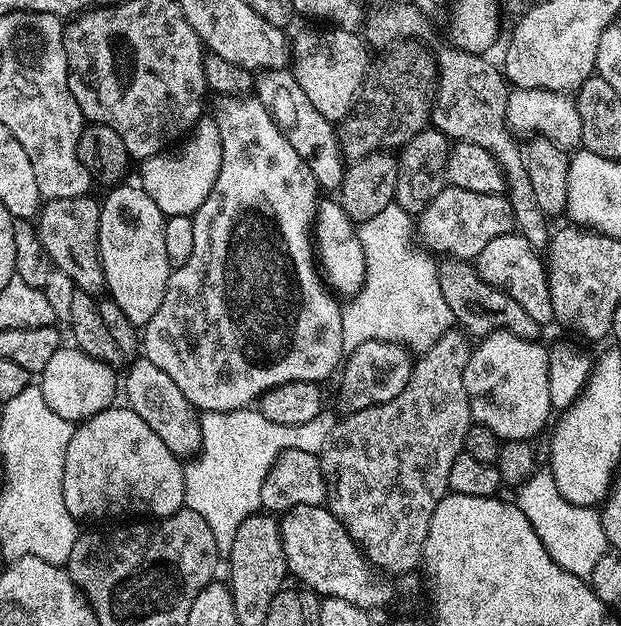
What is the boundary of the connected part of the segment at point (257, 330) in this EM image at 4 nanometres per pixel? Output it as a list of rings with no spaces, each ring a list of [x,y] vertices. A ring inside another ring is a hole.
[[[219,94],[214,97],[215,113],[213,119],[215,125],[219,128],[222,140],[222,154],[221,154],[221,170],[217,182],[213,182],[213,190],[209,194],[209,198],[205,198],[205,202],[201,207],[195,211],[193,217],[193,254],[189,254],[189,262],[185,262],[185,266],[174,269],[169,278],[169,286],[165,290],[165,298],[161,298],[161,306],[157,306],[157,314],[153,314],[153,318],[149,318],[147,324],[142,325],[141,328],[141,352],[142,355],[149,361],[153,362],[153,366],[157,366],[157,370],[165,370],[165,374],[169,374],[169,378],[173,378],[173,382],[177,382],[177,387],[181,389],[181,394],[185,394],[185,398],[189,398],[189,402],[200,413],[204,412],[232,412],[238,408],[248,407],[257,397],[261,396],[267,389],[272,388],[277,384],[284,384],[285,382],[297,382],[298,380],[313,380],[316,382],[323,382],[323,379],[330,374],[331,371],[340,367],[341,361],[345,356],[345,348],[343,352],[343,343],[345,337],[343,334],[343,308],[341,304],[331,297],[332,289],[326,288],[323,285],[323,280],[319,277],[319,272],[315,269],[315,256],[317,260],[317,252],[313,247],[313,229],[317,224],[317,213],[321,205],[321,187],[313,170],[309,168],[306,162],[301,158],[301,154],[297,154],[297,150],[293,150],[293,146],[289,146],[289,142],[285,138],[285,134],[281,134],[281,130],[273,122],[273,118],[269,114],[269,110],[265,110],[265,106],[259,101],[259,97],[254,94]]]

